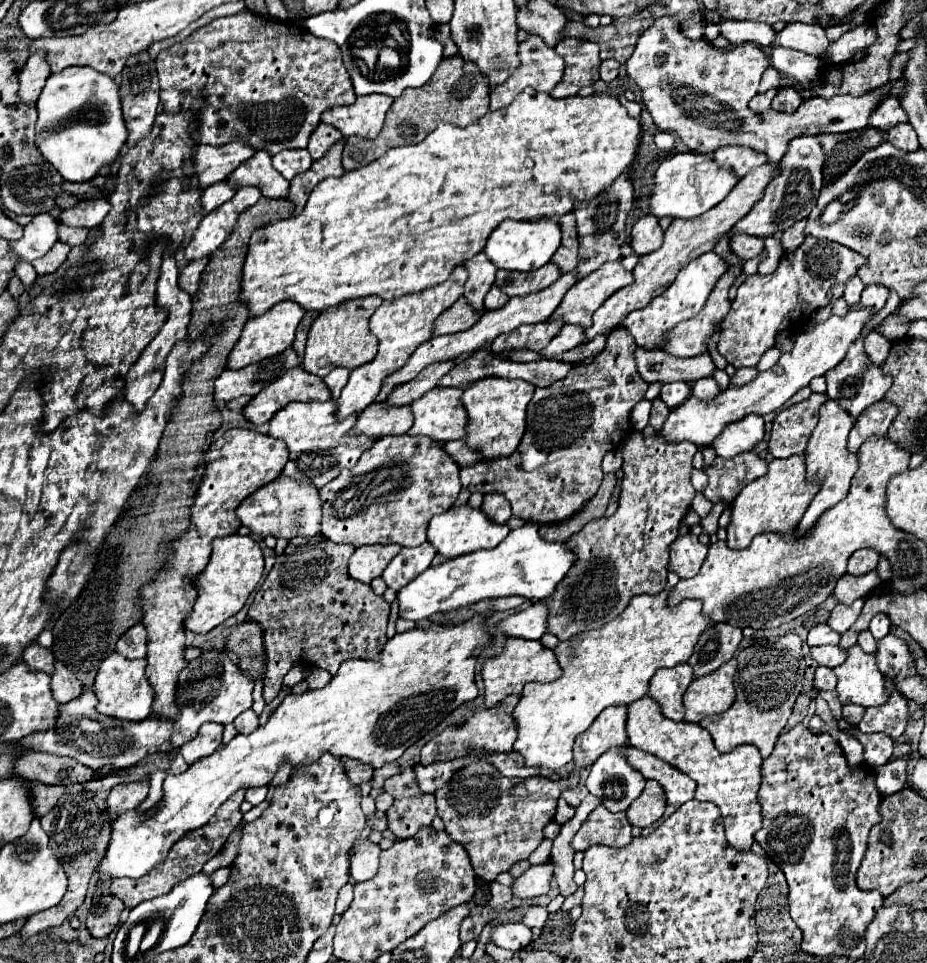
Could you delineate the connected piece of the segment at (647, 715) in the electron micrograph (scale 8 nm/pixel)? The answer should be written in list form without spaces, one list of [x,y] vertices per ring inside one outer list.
[[[644,696],[628,706],[628,720],[626,720],[628,744],[638,750],[650,752],[656,758],[672,764],[680,772],[688,774],[696,784],[696,798],[714,802],[724,820],[724,832],[730,846],[740,852],[750,852],[754,842],[754,834],[762,828],[760,804],[756,800],[760,788],[760,752],[752,744],[738,746],[736,750],[722,754],[714,748],[710,734],[700,728],[698,724],[678,724],[674,720],[664,718],[656,700]]]

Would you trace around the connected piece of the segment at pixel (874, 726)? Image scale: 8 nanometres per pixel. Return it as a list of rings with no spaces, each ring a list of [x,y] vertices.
[[[886,678],[886,690],[888,690],[888,702],[884,702],[884,706],[866,708],[858,728],[866,734],[882,732],[882,734],[888,734],[892,740],[896,740],[904,734],[906,724],[910,720],[908,698],[896,692],[890,678]]]

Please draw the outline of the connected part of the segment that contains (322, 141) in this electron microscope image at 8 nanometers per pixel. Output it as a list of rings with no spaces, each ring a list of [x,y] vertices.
[[[320,122],[318,128],[310,136],[310,142],[308,142],[308,152],[310,152],[312,160],[318,160],[338,140],[342,140],[342,134],[334,126],[328,126],[328,124]]]

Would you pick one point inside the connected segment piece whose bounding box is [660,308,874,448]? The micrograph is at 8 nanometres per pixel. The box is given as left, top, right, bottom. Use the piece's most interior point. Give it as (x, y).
(819, 348)

